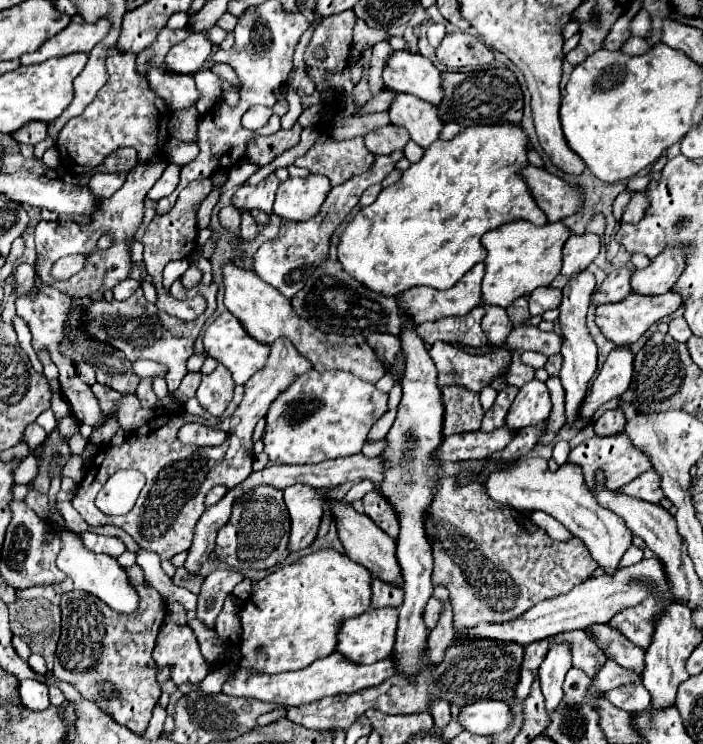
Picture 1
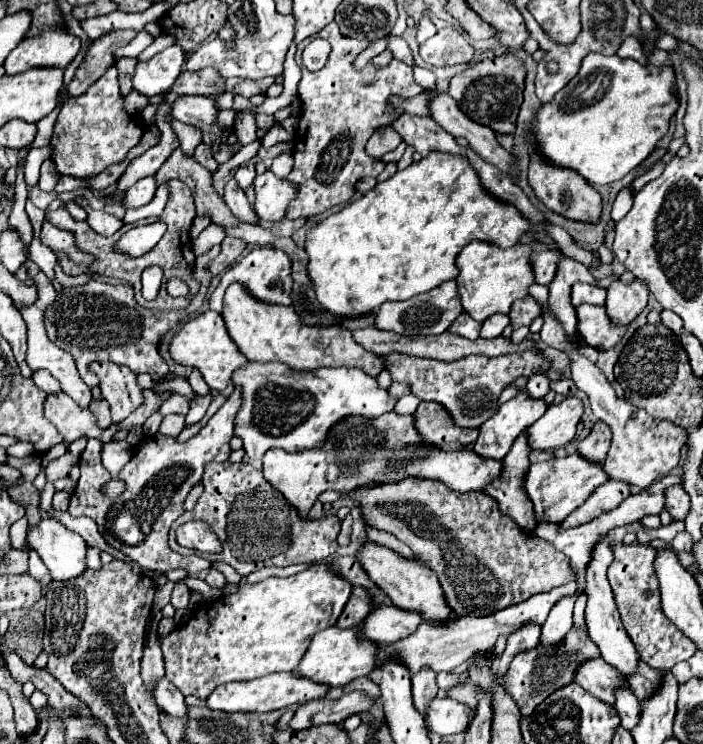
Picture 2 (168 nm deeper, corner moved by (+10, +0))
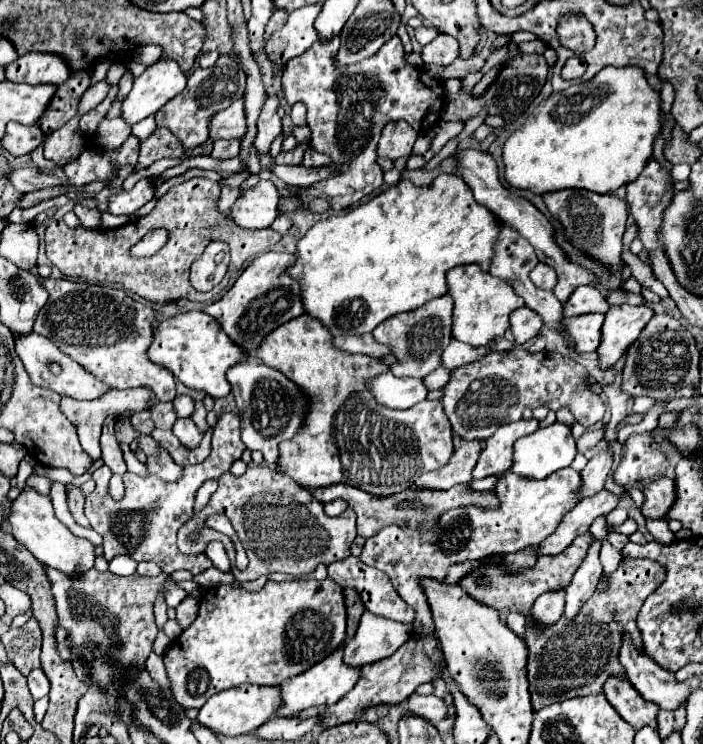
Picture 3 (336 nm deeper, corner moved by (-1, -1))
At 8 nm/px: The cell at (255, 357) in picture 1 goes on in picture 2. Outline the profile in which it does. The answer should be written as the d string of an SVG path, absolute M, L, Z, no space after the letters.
M207 310L201 316L189 320L187 324L183 324L179 328L177 336L173 338L169 350L171 350L171 356L179 364L185 364L185 366L191 366L191 368L199 368L201 374L203 374L203 378L205 378L205 382L209 384L209 388L213 392L215 390L223 392L229 386L233 372L237 368L249 364L249 360L241 354L241 350L237 348L237 344L229 338L221 314L213 312L213 310Z

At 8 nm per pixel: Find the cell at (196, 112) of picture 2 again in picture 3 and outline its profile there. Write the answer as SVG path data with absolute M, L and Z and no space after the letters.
M244 99L234 101L228 109L212 117L210 137L216 139L242 139L246 133L246 109Z

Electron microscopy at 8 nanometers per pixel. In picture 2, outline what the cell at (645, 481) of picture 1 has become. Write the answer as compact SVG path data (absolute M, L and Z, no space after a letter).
M607 480L601 488L597 488L597 492L593 492L589 496L589 500L585 500L585 504L581 504L579 508L575 508L567 518L565 518L565 528L571 528L573 524L585 524L605 512L615 510L627 496L631 496L631 484L623 482L623 480Z

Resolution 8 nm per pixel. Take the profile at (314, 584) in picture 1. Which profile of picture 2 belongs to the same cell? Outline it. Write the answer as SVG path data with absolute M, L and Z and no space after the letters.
M319 562L289 578L267 578L257 584L245 584L237 594L221 596L213 600L211 606L201 602L187 624L179 624L171 634L159 636L167 680L173 682L183 692L183 696L207 700L207 696L219 684L233 680L253 680L273 672L291 672L305 656L313 636L337 622L351 596L351 590L353 584L347 578L333 572L329 564Z

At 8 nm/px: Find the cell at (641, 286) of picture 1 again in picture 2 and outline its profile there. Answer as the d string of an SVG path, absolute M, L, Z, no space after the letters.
M615 278L607 288L607 312L617 324L631 324L639 312L647 306L649 286L645 280L635 278L633 282L623 282Z

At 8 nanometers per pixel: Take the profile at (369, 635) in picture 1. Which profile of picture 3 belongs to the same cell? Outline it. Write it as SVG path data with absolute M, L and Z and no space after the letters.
M340 647L340 649L336 649L336 653L332 653L324 661L316 663L306 673L300 673L300 675L280 683L282 705L278 707L276 715L278 717L296 717L296 715L300 715L300 711L314 707L314 705L318 705L318 707L334 705L336 701L340 701L340 697L344 697L344 693L348 693L348 689L352 689L352 685L356 685L356 677L360 677L360 669L348 669L348 665L344 665L342 647Z

